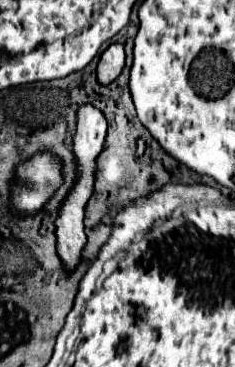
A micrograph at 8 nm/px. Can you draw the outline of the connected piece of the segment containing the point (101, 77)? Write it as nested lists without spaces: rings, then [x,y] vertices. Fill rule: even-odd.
[[[110,44],[98,62],[98,82],[110,84],[120,76],[124,68],[124,46],[122,44]]]

